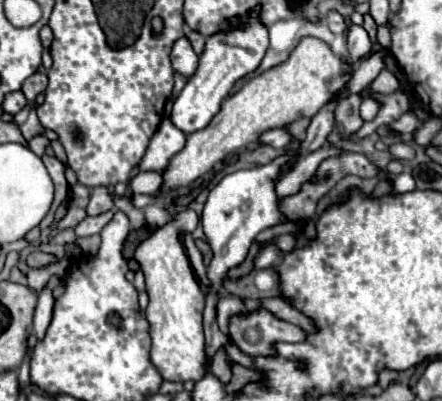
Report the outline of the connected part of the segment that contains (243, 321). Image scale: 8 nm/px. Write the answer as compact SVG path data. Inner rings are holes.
M260 308L248 314L230 316L228 336L232 344L236 344L246 356L256 358L256 356L276 356L274 348L276 342L304 342L308 334L302 328L276 318L266 308ZM250 329L260 333L260 339L256 343L250 343L245 337L246 330Z

